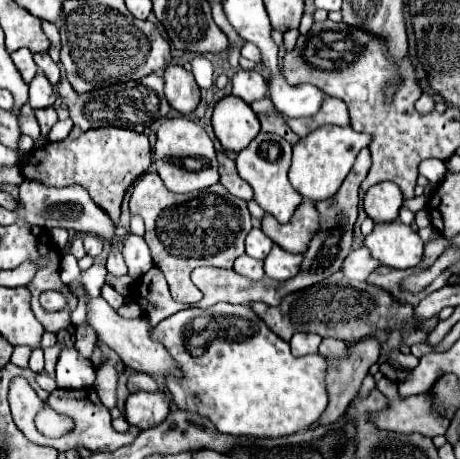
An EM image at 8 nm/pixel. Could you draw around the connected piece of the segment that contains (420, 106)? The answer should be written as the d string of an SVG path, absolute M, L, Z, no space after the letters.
M425 91L425 93L419 97L419 101L415 103L415 107L417 107L417 111L419 111L419 113L429 113L429 111L433 111L435 101L433 101L431 93L429 93L429 91Z

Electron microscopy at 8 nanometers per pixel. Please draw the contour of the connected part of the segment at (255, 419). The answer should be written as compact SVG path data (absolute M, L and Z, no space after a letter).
M217 303L209 309L189 307L163 319L153 329L153 337L169 349L171 357L179 363L179 369L185 375L181 381L167 381L173 403L179 409L209 417L219 433L285 437L315 425L327 409L327 361L321 355L293 357L289 343L277 337L247 305Z

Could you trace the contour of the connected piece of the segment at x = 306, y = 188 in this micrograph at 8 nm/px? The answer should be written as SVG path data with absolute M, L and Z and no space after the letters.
M323 125L315 131L311 131L307 137L299 139L293 147L293 163L289 169L289 181L291 185L307 199L321 201L329 199L337 193L343 179L351 171L357 153L367 147L371 141L365 133L355 133L351 127L339 127L339 125Z

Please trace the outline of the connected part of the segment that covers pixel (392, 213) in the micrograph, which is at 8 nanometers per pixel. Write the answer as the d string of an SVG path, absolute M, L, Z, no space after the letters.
M391 181L373 185L363 197L363 209L375 223L395 221L401 205L403 205L403 195L399 193L399 187Z

